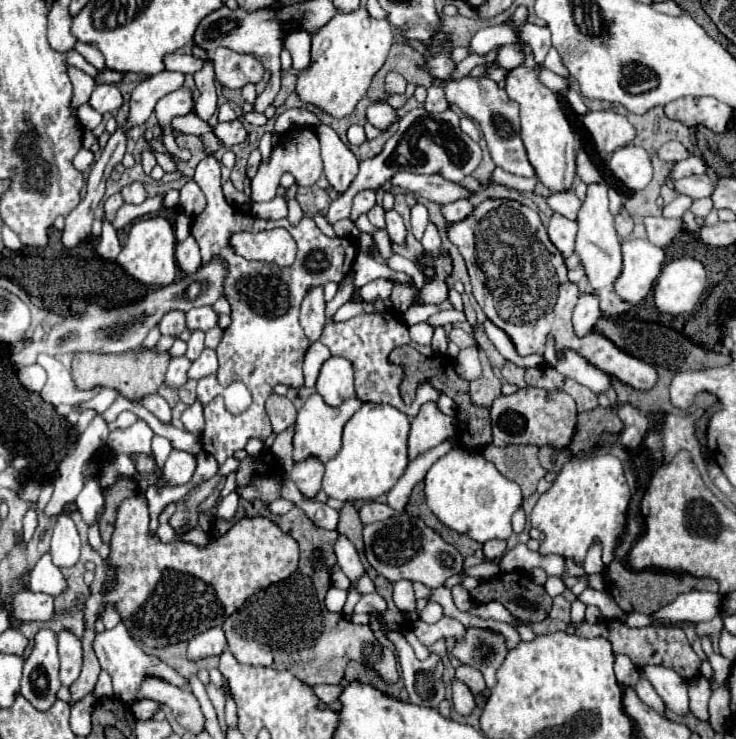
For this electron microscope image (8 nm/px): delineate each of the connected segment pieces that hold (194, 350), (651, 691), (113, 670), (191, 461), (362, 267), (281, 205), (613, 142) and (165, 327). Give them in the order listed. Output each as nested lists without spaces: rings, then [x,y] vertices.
[[[195,331],[193,335],[191,335],[191,339],[187,341],[187,357],[193,361],[193,359],[197,359],[199,357],[199,353],[203,351],[203,339],[205,339],[205,333],[203,331]]]
[[[635,685],[635,691],[637,691],[637,695],[639,695],[639,699],[645,703],[645,705],[649,705],[649,707],[653,707],[653,709],[657,709],[657,713],[661,713],[663,715],[663,709],[665,709],[665,703],[661,701],[661,697],[657,695],[657,691],[655,691],[655,687],[653,685]]]
[[[119,623],[115,629],[111,631],[103,631],[103,633],[97,633],[95,637],[95,643],[93,643],[94,651],[98,656],[102,669],[105,669],[111,679],[113,679],[113,689],[115,689],[115,695],[119,701],[131,705],[131,701],[137,699],[137,693],[141,689],[141,683],[147,679],[147,677],[157,677],[157,679],[163,679],[171,685],[177,685],[177,687],[183,687],[185,685],[185,679],[175,671],[171,669],[167,663],[163,663],[159,657],[155,655],[149,655],[145,653],[127,633],[125,629],[125,623]]]
[[[173,449],[165,461],[163,467],[163,479],[169,481],[171,485],[181,485],[189,483],[197,467],[197,455]]]
[[[359,255],[357,261],[353,263],[353,271],[355,271],[355,277],[353,277],[353,287],[359,289],[363,287],[365,283],[369,281],[375,281],[379,277],[393,277],[397,281],[411,281],[405,273],[395,273],[393,269],[389,269],[385,263],[369,257],[369,255]]]
[[[279,197],[269,203],[257,203],[253,209],[253,215],[261,219],[281,219],[287,215],[287,203],[285,199],[279,199]]]
[[[593,111],[583,117],[583,125],[591,133],[599,153],[613,153],[619,147],[625,147],[635,137],[635,127],[625,115],[615,111]]]
[[[169,311],[163,315],[161,323],[159,323],[161,335],[175,335],[179,337],[179,333],[185,329],[185,313],[183,311]]]

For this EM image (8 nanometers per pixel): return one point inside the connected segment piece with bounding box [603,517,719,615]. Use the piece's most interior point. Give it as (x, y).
(645, 591)

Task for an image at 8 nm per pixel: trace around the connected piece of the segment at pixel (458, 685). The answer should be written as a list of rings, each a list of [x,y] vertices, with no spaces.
[[[453,681],[453,707],[459,715],[471,715],[471,711],[475,709],[475,697],[469,691],[469,687],[461,681]]]

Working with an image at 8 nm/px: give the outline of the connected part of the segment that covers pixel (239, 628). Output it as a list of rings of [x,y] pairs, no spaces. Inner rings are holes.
[[[239,501],[241,515],[265,515],[275,521],[283,531],[287,531],[301,549],[299,569],[285,581],[267,587],[265,591],[253,595],[245,601],[241,609],[237,609],[223,623],[223,633],[227,637],[227,649],[235,655],[235,659],[243,665],[263,665],[271,669],[287,669],[297,679],[307,685],[317,683],[341,683],[343,669],[347,661],[361,661],[365,655],[365,665],[377,669],[377,673],[387,681],[395,683],[399,679],[397,659],[391,651],[383,651],[377,643],[369,625],[353,625],[343,615],[331,613],[325,609],[325,595],[331,587],[331,567],[337,563],[335,557],[335,541],[339,539],[339,531],[327,531],[317,527],[299,507],[293,507],[285,515],[275,515],[267,509],[263,501]],[[321,547],[325,551],[327,569],[313,571],[309,563],[309,553]]]

